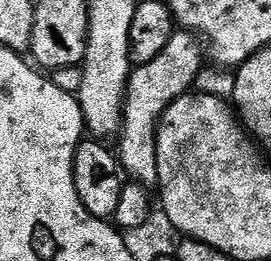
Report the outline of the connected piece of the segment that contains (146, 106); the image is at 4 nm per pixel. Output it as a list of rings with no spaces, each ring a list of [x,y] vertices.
[[[173,32],[170,43],[158,55],[158,59],[150,59],[150,63],[135,66],[128,79],[128,89],[124,94],[124,119],[122,122],[122,136],[119,138],[118,160],[122,165],[128,161],[128,166],[123,172],[133,182],[137,177],[142,177],[140,183],[145,190],[152,191],[160,184],[158,163],[156,162],[156,131],[160,118],[172,105],[173,101],[183,97],[196,84],[196,76],[200,73],[202,62],[200,53],[192,46],[193,38],[187,32]]]

